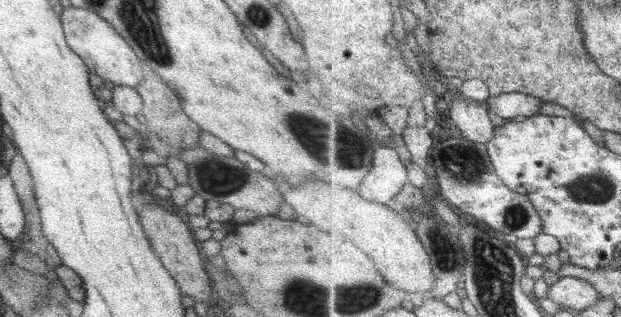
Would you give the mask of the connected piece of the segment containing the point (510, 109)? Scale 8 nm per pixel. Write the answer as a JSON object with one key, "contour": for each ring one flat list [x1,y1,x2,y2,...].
{"contour":[[511,92,509,94,499,94,499,96,490,96,487,100,489,109,502,119,515,118,515,116,535,116,541,111,545,102,541,98,521,94,520,92]]}

